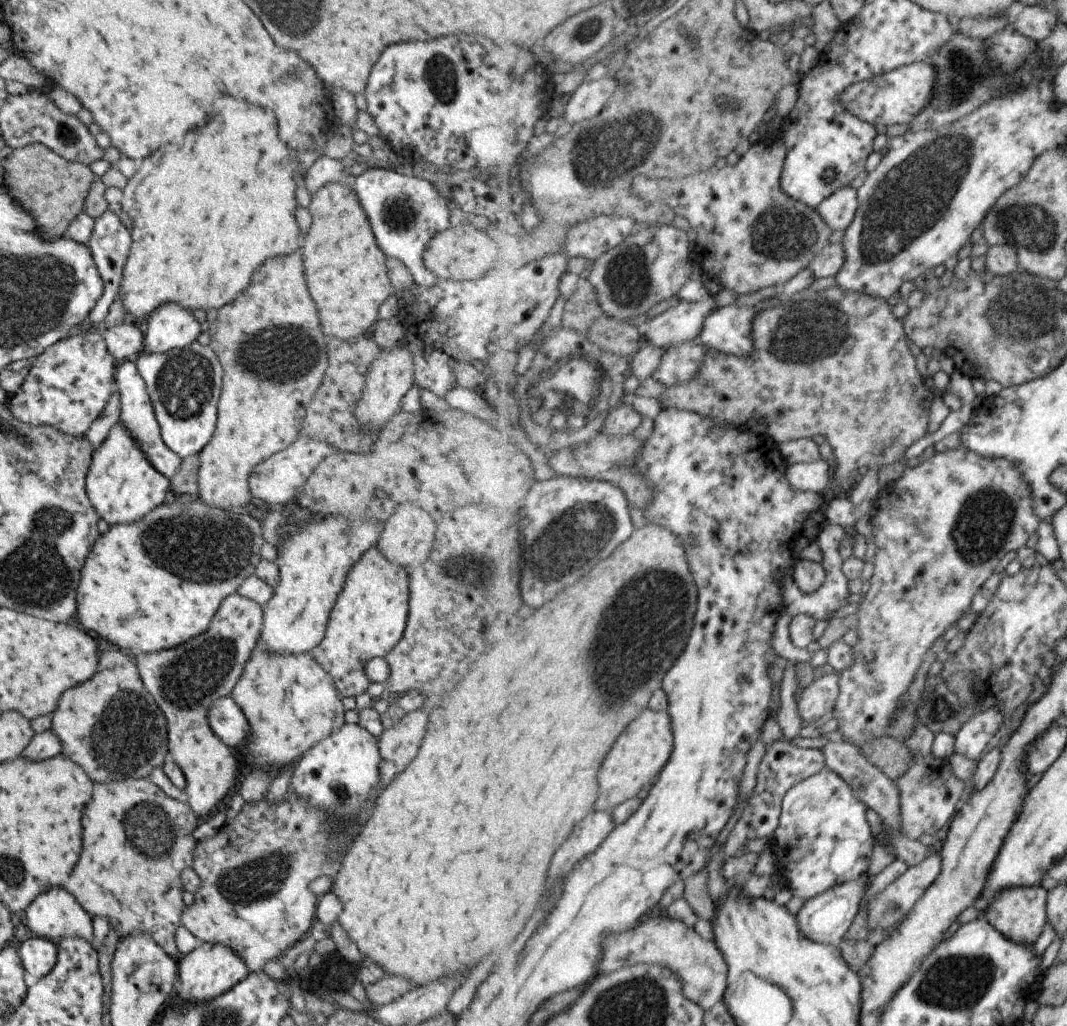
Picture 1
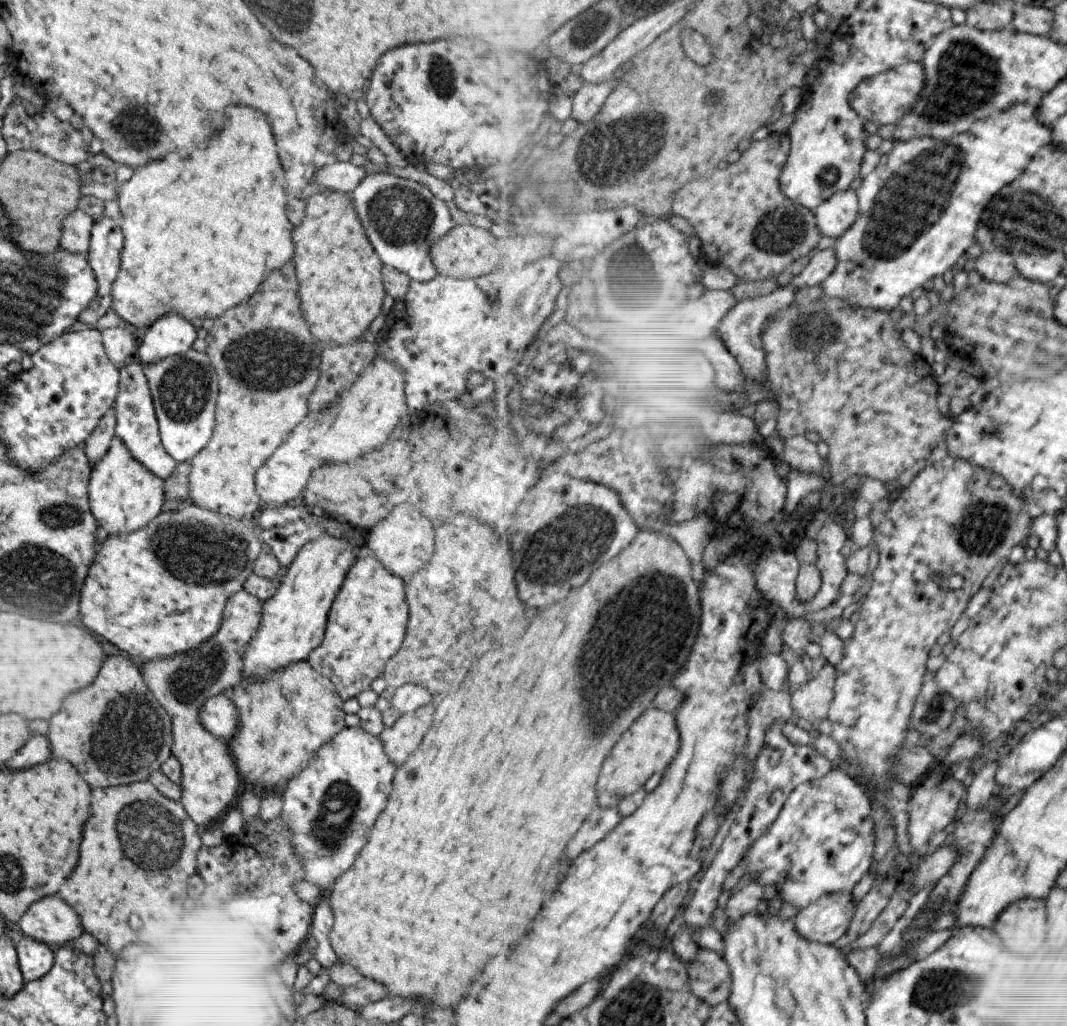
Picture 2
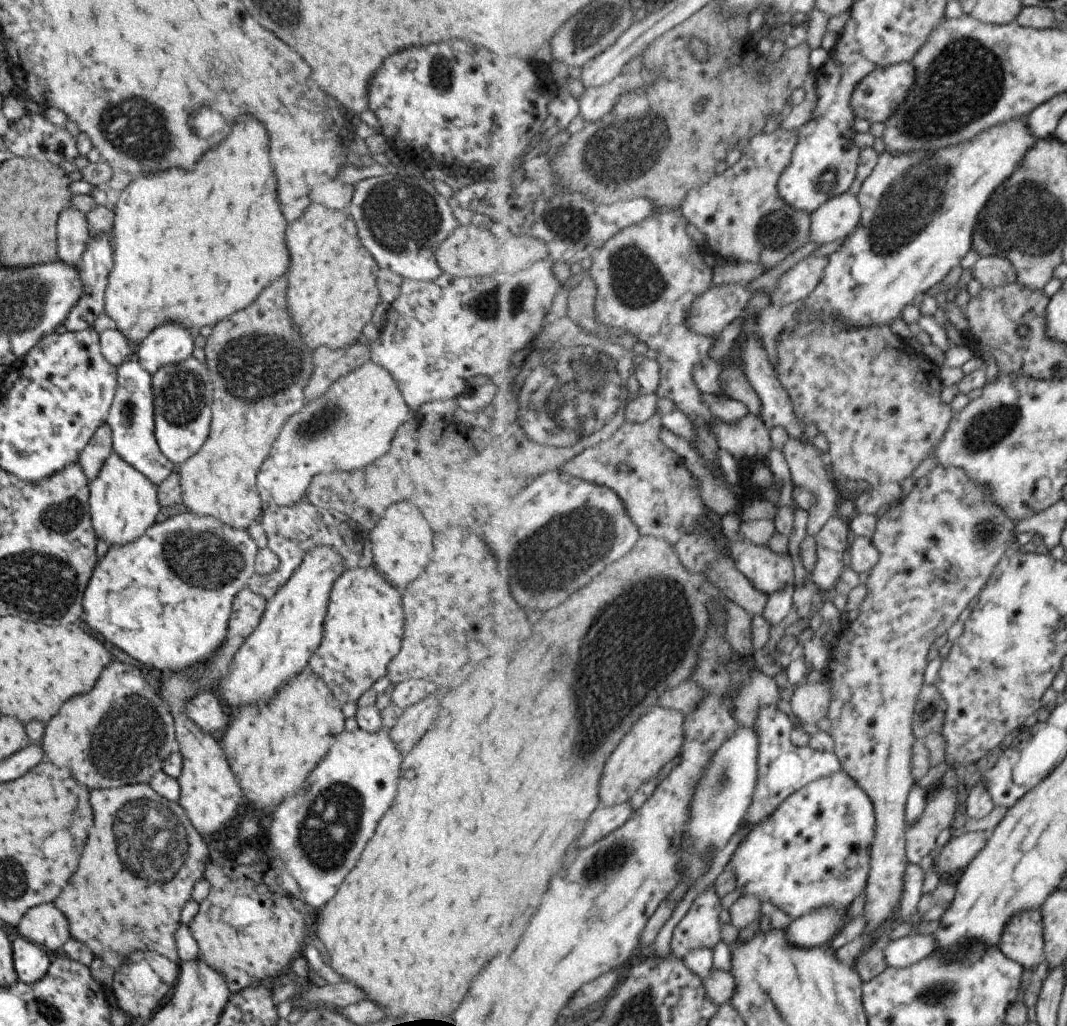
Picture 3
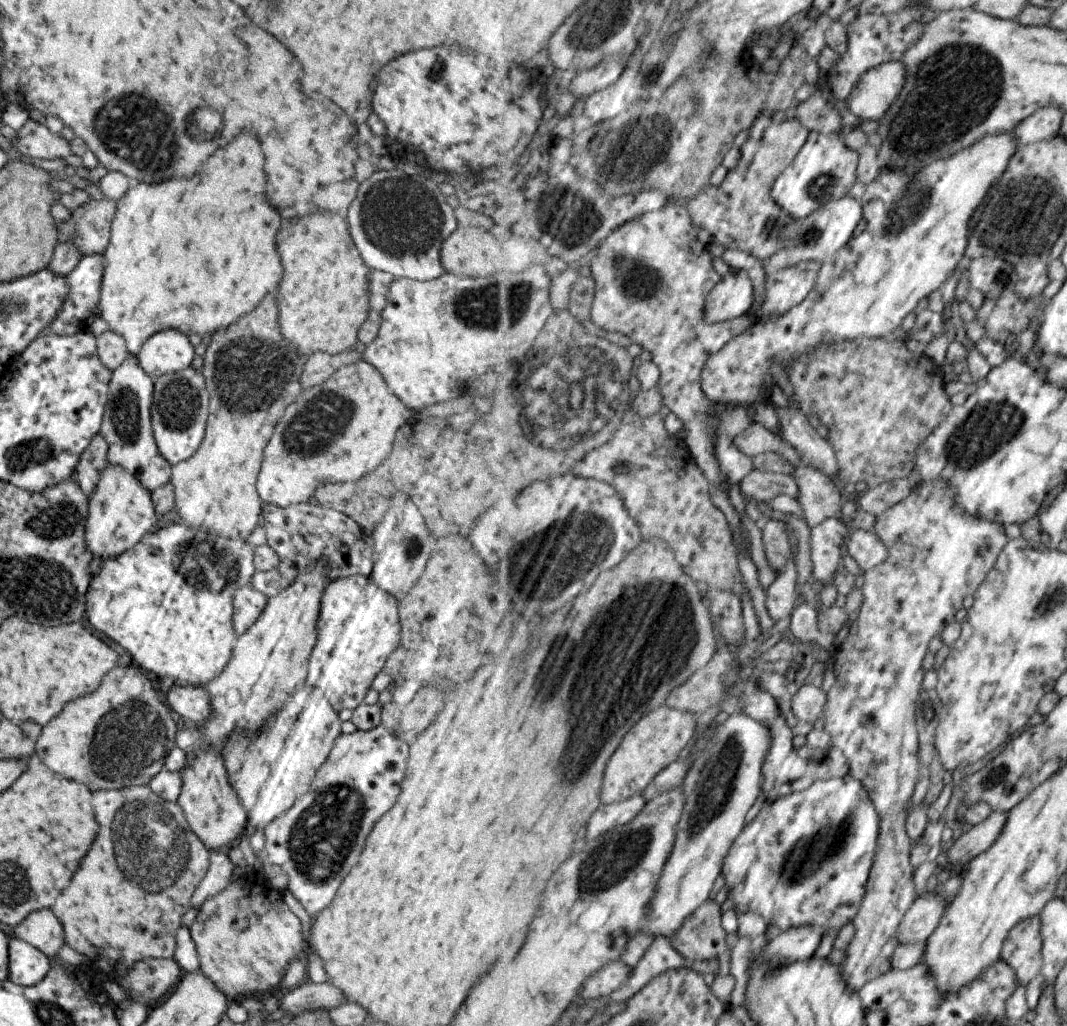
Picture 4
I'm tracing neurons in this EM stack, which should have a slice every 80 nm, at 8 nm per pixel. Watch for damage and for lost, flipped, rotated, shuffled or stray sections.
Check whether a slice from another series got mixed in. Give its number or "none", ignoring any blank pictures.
none

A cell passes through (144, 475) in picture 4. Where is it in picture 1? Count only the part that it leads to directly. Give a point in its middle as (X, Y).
(136, 415)

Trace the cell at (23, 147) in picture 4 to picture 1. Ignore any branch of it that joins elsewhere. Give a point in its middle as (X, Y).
(25, 119)

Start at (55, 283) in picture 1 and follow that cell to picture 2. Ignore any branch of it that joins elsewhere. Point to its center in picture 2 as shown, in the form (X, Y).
(13, 303)

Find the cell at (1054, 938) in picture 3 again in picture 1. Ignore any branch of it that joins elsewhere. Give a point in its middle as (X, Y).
(1065, 902)

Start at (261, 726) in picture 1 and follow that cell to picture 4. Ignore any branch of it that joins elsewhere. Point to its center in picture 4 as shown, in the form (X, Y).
(269, 771)

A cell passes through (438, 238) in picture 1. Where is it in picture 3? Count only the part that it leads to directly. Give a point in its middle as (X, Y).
(470, 251)

